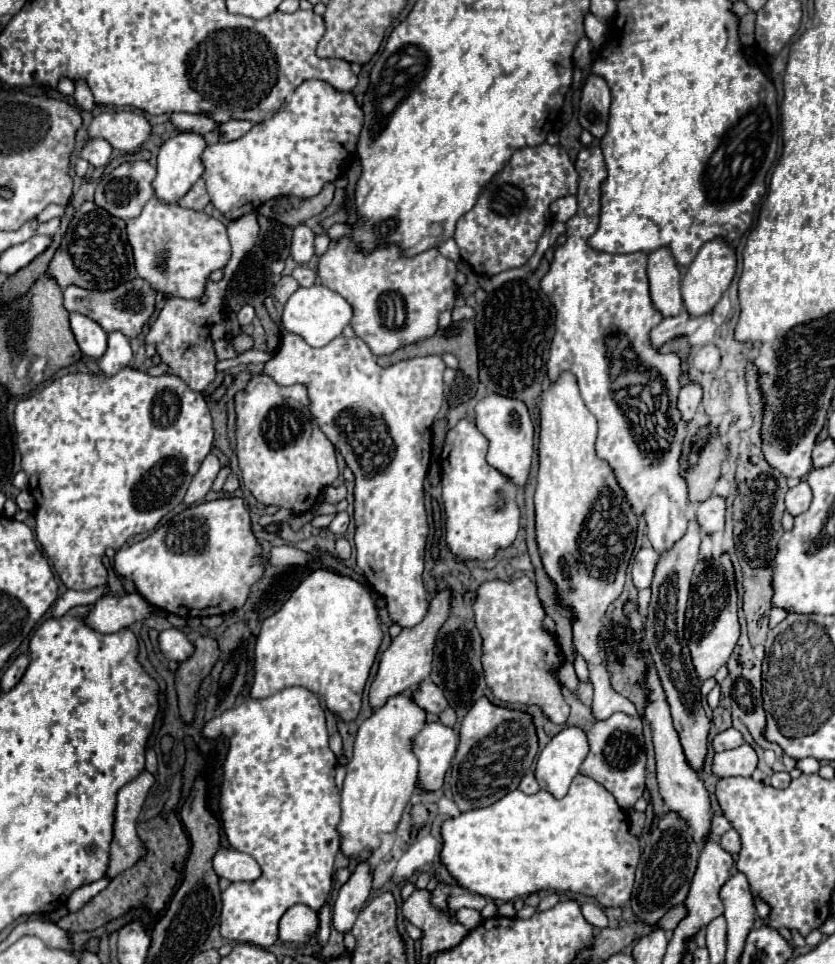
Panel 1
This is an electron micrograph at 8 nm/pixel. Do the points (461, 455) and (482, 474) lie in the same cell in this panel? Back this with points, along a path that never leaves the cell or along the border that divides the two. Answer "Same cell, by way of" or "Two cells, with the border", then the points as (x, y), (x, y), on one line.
Same cell, by way of (470, 460), (481, 474)

